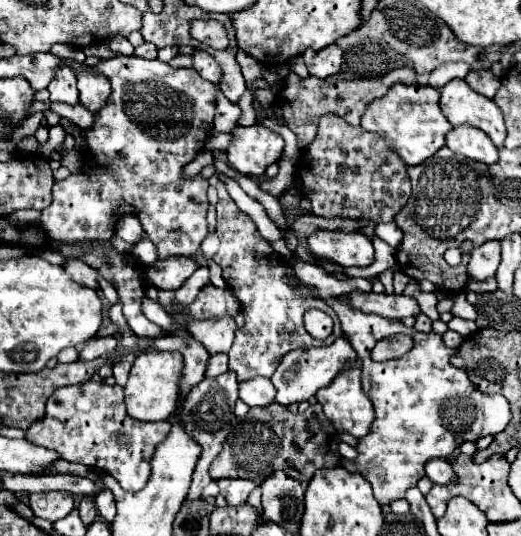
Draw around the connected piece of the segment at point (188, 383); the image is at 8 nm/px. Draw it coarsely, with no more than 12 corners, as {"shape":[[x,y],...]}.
{"shape":[[159,338],[155,350],[183,354],[179,408],[195,388],[211,358],[195,338]]}

